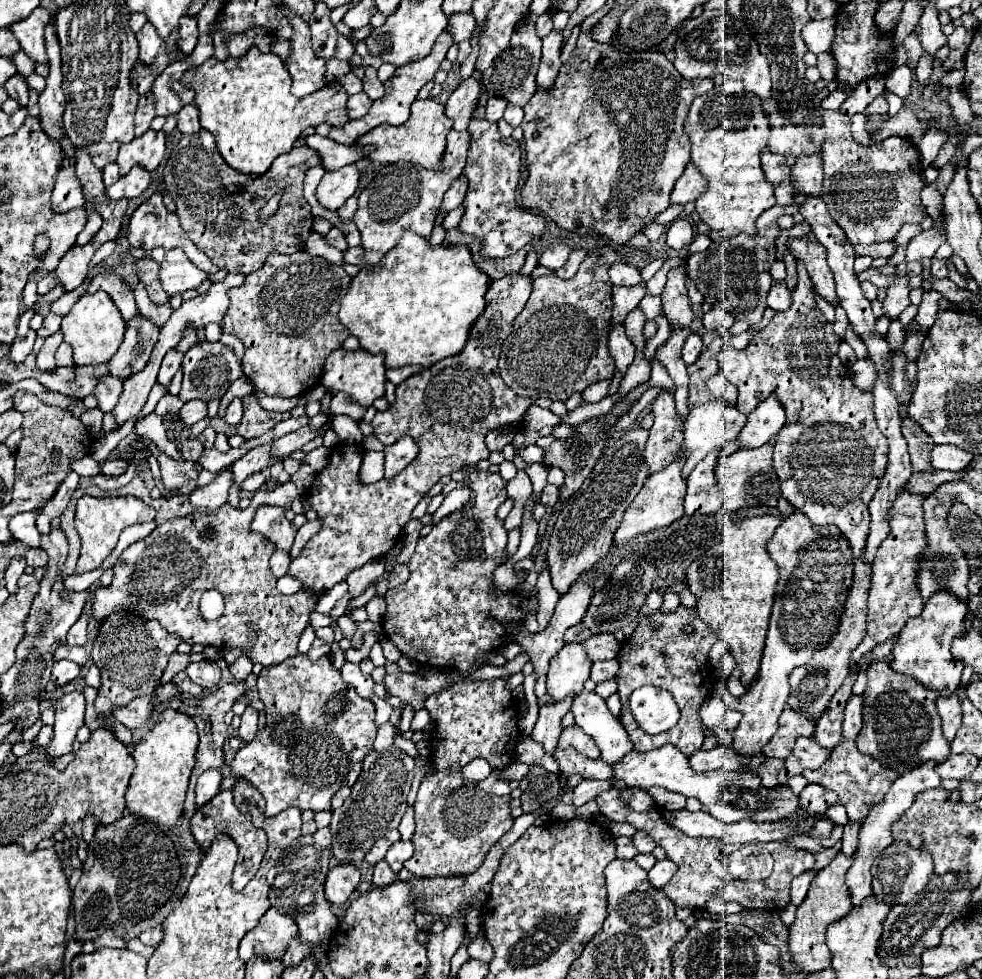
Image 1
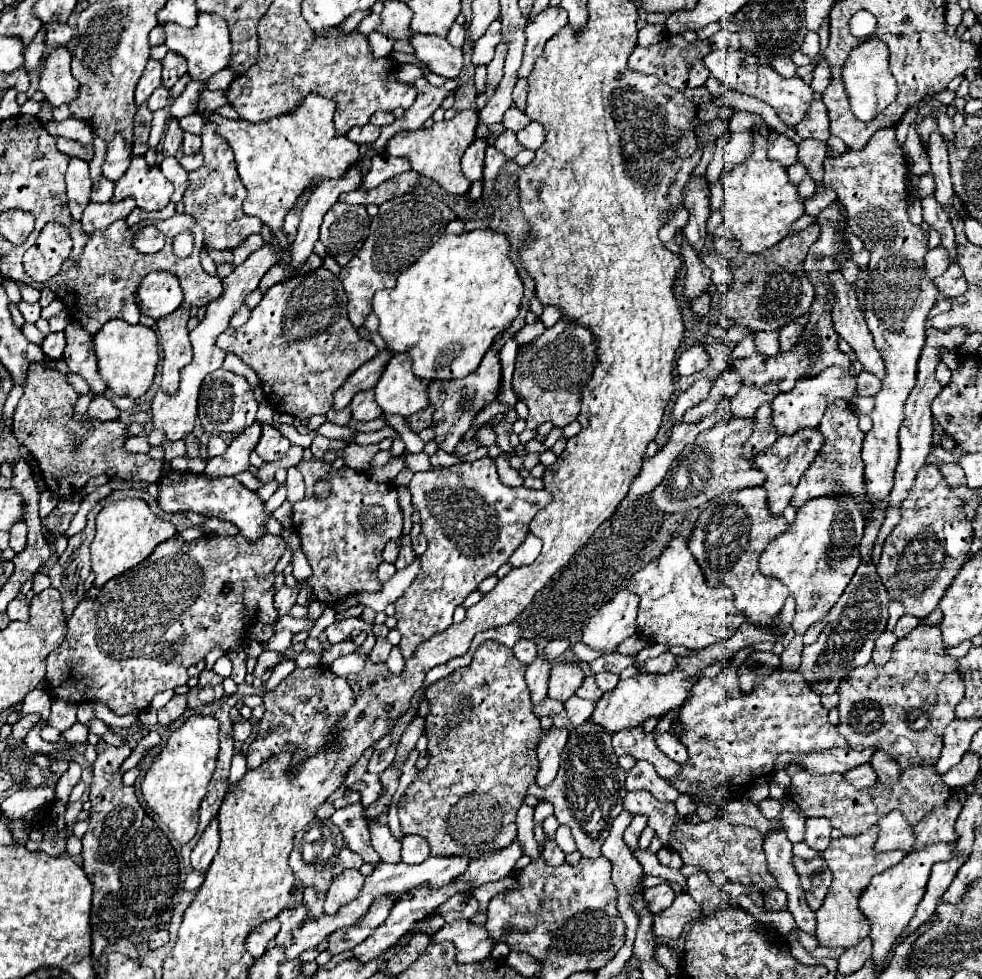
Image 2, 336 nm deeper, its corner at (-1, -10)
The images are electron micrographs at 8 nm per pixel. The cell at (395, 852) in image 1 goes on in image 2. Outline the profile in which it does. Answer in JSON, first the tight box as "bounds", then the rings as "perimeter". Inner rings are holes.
{"bounds":[402,835,430,863],"perimeter":[[[406,835],[402,839],[402,861],[422,863],[426,857],[430,857],[430,847],[426,839],[422,839],[420,835]]]}

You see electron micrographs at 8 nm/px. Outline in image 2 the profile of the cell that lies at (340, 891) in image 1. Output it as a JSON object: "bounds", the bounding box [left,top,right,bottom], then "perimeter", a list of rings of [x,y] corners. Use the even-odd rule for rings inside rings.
{"bounds":[324,869,364,915],"perimeter":[[[346,869],[344,873],[340,873],[332,887],[326,893],[326,901],[324,901],[324,913],[334,915],[340,907],[344,907],[346,903],[354,901],[362,889],[364,883],[364,875],[360,871],[354,869]]]}

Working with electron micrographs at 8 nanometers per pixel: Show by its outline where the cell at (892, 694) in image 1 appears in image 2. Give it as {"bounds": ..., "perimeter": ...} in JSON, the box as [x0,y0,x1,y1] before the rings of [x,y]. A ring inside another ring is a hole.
{"bounds":[838,625,964,769],"perimeter":[[[918,625],[906,637],[902,637],[892,651],[892,657],[886,665],[874,667],[868,663],[866,667],[858,667],[846,675],[846,679],[838,685],[840,695],[840,733],[846,737],[852,749],[864,751],[866,747],[886,751],[894,761],[898,761],[900,769],[916,767],[916,765],[936,765],[942,749],[942,735],[946,725],[954,719],[954,707],[962,701],[964,683],[962,673],[958,671],[958,659],[950,657],[942,645],[942,635],[934,625]]]}

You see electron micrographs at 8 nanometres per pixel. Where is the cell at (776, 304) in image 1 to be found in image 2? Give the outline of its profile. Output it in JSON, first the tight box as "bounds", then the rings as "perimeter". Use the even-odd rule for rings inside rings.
{"bounds":[778,315,808,351],"perimeter":[[[800,315],[798,319],[794,319],[794,323],[788,323],[786,327],[780,327],[780,329],[778,329],[780,349],[782,349],[782,351],[790,351],[790,349],[796,345],[796,341],[798,341],[798,337],[800,337],[800,331],[802,331],[802,327],[806,325],[806,319],[808,319],[808,315]]]}

